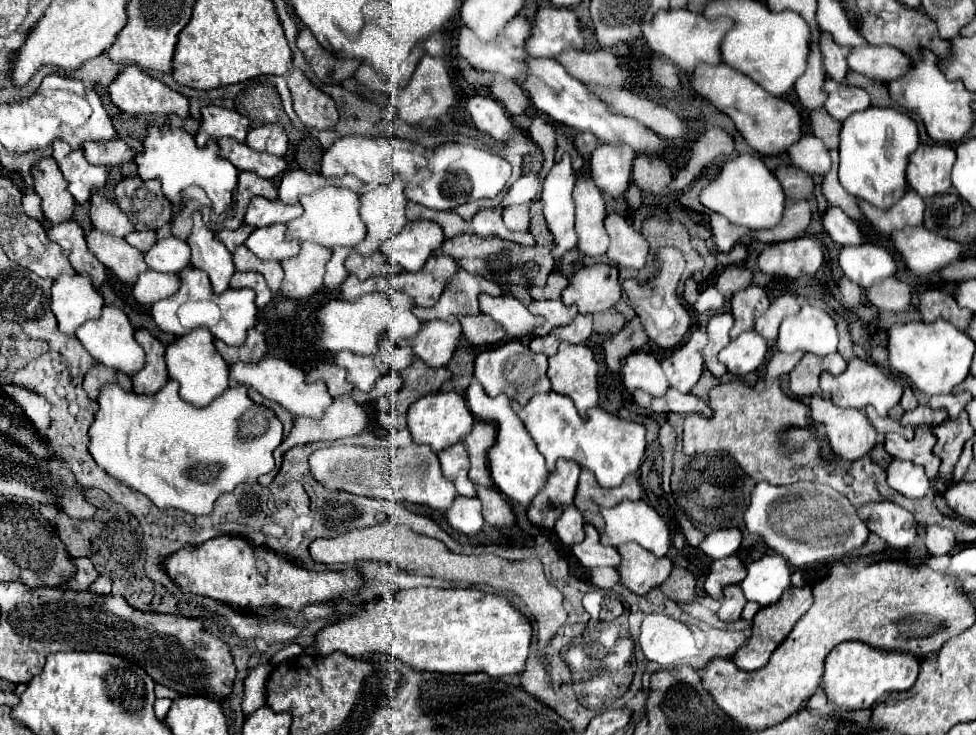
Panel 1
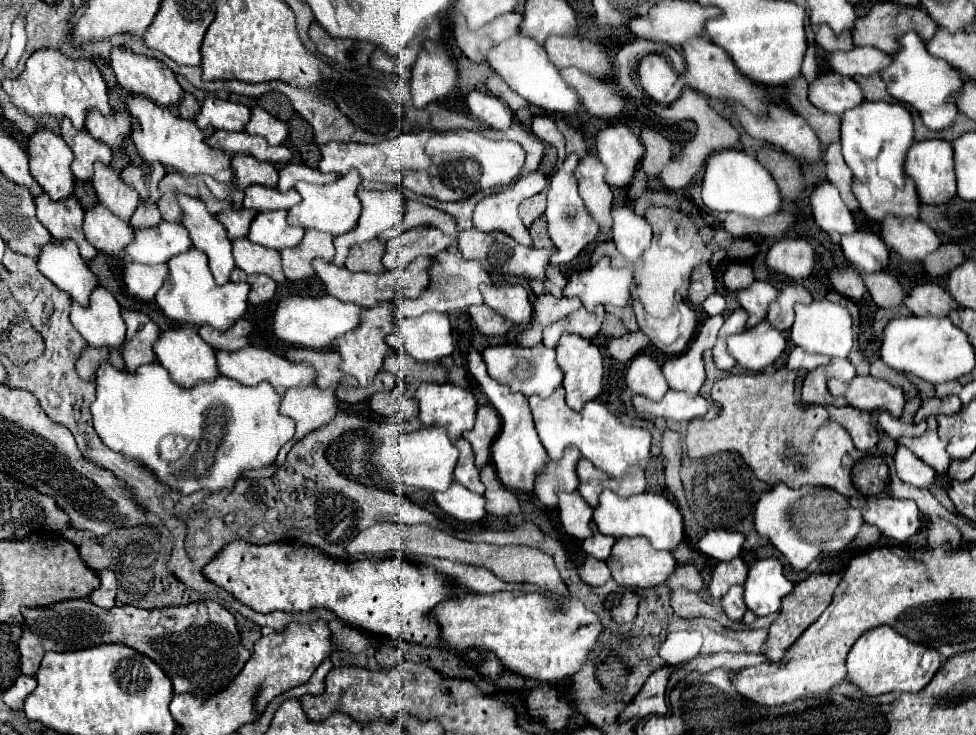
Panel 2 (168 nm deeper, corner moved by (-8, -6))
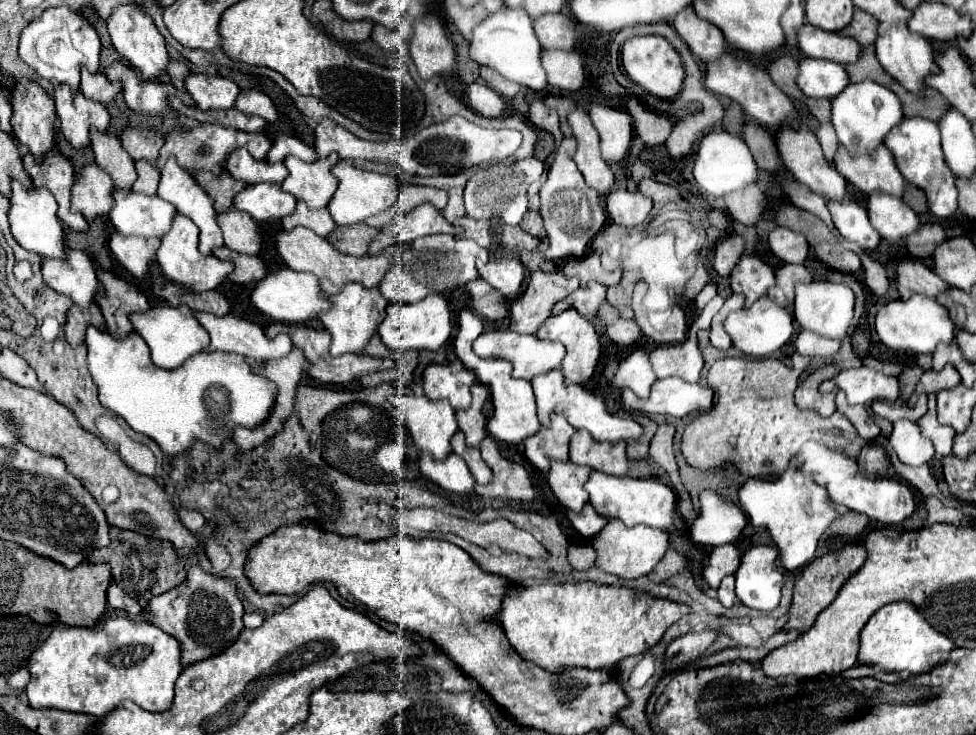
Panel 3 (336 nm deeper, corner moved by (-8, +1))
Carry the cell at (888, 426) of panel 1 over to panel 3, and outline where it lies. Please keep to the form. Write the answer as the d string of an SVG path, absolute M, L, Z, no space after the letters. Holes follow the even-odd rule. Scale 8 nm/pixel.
M921 395L919 403L909 409L907 405L899 405L899 403L885 403L885 401L875 401L871 405L873 413L883 417L883 419L889 419L891 423L893 421L899 421L899 419L909 419L909 421L917 421L919 417L923 417L923 413L927 411L927 397Z

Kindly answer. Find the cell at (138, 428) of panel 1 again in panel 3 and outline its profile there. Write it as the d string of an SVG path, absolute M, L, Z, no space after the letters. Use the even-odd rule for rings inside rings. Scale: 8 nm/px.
M89 327L85 343L89 351L89 371L99 391L99 403L125 419L133 431L149 435L153 441L157 441L167 457L187 453L195 443L205 443L209 449L221 451L223 443L233 437L237 427L255 429L263 425L273 411L273 401L277 401L277 389L273 389L273 383L261 373L255 373L255 361L245 361L241 355L203 351L191 357L179 369L165 371L153 365L149 347L137 333L131 333L125 339L113 339L109 333L101 333L97 327Z

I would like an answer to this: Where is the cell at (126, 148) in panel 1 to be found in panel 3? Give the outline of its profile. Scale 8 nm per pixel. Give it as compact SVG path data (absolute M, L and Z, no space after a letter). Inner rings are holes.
M81 71L81 93L87 99L93 99L93 101L97 101L97 103L107 107L109 103L115 101L119 91L121 91L121 87L109 83L103 73L91 75L89 71Z

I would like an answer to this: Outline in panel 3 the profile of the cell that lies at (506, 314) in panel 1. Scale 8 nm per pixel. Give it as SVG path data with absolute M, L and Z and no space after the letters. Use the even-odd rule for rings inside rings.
M517 255L505 257L505 259L495 259L489 263L479 263L477 265L479 275L483 281L493 285L505 299L515 301L523 293L523 279L525 279L525 269L521 265L521 259Z

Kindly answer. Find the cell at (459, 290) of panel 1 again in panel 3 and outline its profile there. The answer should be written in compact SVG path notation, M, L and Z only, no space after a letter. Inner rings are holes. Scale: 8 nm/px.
M429 235L411 243L409 249L397 253L395 267L379 285L381 295L391 303L417 303L429 293L453 291L479 277L477 259L487 261L487 253L475 241L455 239L451 235Z

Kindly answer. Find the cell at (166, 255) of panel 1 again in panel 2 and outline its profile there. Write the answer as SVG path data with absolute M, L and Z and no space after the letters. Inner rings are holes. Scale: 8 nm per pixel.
M161 220L153 228L133 228L133 242L125 248L125 258L143 264L167 264L177 252L191 248L189 232L179 222Z

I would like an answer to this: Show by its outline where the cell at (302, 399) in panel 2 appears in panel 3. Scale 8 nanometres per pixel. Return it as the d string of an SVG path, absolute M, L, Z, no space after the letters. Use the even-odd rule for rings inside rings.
M295 347L281 361L265 361L263 363L263 373L279 389L275 409L269 415L269 419L265 421L265 429L263 429L265 435L273 437L275 433L281 433L287 417L291 417L295 413L293 395L297 397L297 385L301 385L307 369L309 369L309 361L303 357L303 351L299 347Z

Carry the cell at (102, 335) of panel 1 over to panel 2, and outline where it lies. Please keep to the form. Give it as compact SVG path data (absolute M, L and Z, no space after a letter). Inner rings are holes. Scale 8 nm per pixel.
M97 286L91 292L87 306L71 300L69 318L89 346L121 348L125 342L125 320L121 318L121 306L105 286Z

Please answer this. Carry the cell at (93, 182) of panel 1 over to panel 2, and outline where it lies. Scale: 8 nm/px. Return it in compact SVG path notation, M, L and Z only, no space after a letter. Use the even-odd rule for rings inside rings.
M61 118L61 136L75 154L75 160L71 164L75 178L91 180L95 160L101 160L105 164L111 162L111 154L113 154L111 148L101 140L93 138L85 128L75 130L69 118Z

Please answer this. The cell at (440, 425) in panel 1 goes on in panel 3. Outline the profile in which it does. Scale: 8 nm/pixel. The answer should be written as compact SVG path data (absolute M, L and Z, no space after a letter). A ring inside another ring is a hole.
M431 365L423 373L423 391L431 401L447 399L455 411L471 405L471 385L475 375L465 367Z

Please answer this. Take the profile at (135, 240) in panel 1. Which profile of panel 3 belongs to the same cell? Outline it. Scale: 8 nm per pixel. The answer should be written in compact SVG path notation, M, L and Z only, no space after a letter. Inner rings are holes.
M137 161L135 167L137 167L137 181L133 185L133 191L135 193L157 195L157 189L159 189L159 171L153 165L145 163L145 161Z

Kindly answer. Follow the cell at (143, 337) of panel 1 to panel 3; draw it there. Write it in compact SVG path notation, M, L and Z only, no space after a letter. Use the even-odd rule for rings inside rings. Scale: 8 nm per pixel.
M99 263L95 267L97 267L99 281L105 287L105 297L101 297L99 303L101 303L103 317L107 321L107 329L113 337L123 339L129 333L133 333L131 315L149 309L149 303L147 303L145 295L141 295L137 291L137 287L103 271L99 267Z

